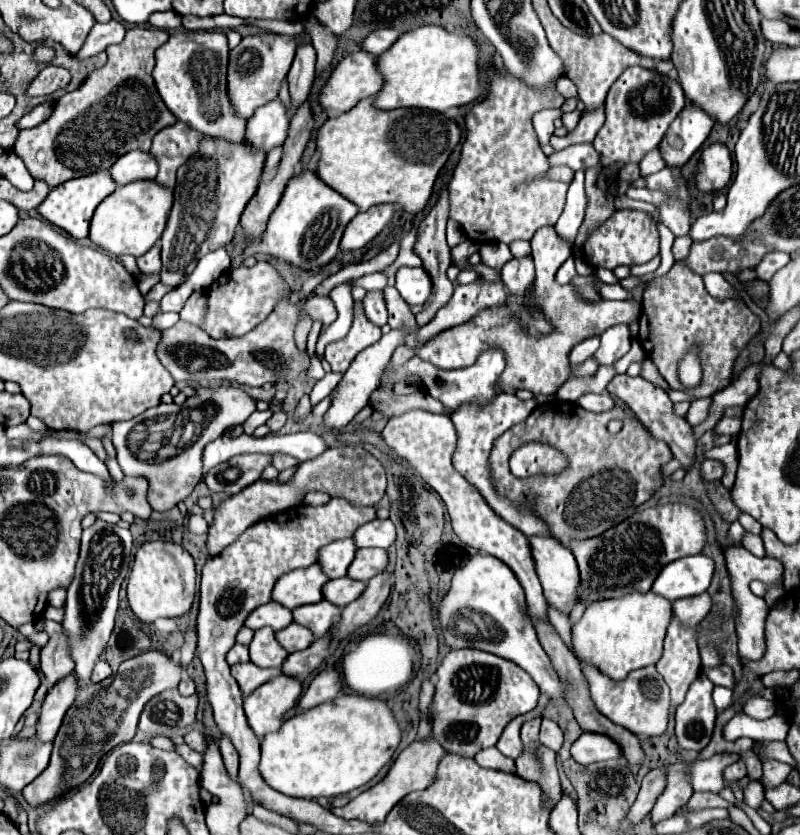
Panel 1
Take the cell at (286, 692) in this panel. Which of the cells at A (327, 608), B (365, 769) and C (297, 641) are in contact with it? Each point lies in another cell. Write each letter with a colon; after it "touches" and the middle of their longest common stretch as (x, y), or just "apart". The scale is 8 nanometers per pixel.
A: apart
B: touches (275, 731)
C: apart

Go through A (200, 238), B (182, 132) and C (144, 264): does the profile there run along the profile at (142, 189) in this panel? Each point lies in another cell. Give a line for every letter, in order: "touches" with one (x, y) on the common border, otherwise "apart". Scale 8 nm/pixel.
A: touches (167, 216)
B: touches (163, 185)
C: touches (148, 250)

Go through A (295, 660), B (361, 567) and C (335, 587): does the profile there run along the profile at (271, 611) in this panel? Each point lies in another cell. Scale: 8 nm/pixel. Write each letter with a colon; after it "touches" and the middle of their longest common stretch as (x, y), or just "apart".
A: apart
B: apart
C: apart

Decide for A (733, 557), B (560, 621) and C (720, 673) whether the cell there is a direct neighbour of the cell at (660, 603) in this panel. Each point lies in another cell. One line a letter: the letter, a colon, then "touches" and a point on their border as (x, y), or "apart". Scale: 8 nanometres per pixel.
A: apart
B: touches (570, 637)
C: apart

